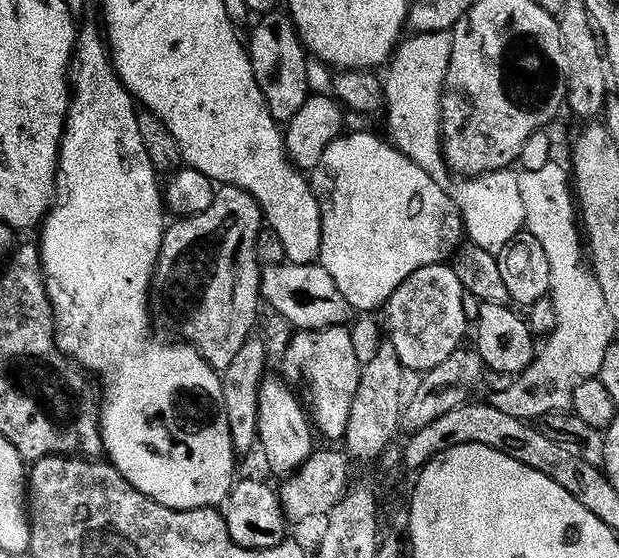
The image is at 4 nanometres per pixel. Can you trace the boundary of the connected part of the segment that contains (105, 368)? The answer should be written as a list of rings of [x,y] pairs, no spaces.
[[[88,23],[85,27],[83,24],[79,28],[74,52],[74,81],[82,81],[90,73],[90,77],[94,79],[94,85],[90,85],[90,87],[96,87],[96,77],[98,77],[98,97],[102,91],[102,113],[100,111],[98,113],[84,113],[84,111],[80,111],[80,107],[69,106],[68,124],[64,126],[64,140],[60,146],[60,170],[56,173],[58,204],[53,206],[47,219],[44,220],[42,224],[44,236],[38,239],[40,256],[44,262],[44,273],[48,280],[48,296],[52,302],[52,312],[56,318],[56,344],[61,355],[71,359],[76,366],[84,368],[85,372],[91,373],[93,376],[96,374],[104,382],[100,405],[100,432],[102,433],[104,455],[107,462],[116,467],[118,473],[122,473],[122,477],[126,477],[126,481],[130,481],[130,485],[134,485],[134,489],[138,489],[138,493],[150,497],[155,503],[166,509],[178,509],[179,511],[193,511],[203,507],[216,509],[227,503],[228,495],[238,482],[238,474],[236,475],[238,456],[234,449],[234,441],[230,437],[230,421],[226,417],[224,384],[218,372],[196,352],[195,347],[184,341],[159,343],[152,336],[152,327],[148,324],[148,295],[150,299],[153,294],[152,281],[156,277],[156,266],[160,260],[160,250],[166,230],[166,222],[164,223],[166,201],[161,176],[150,161],[150,153],[146,153],[146,145],[142,145],[138,104],[127,87],[124,86],[120,76],[117,75],[110,48],[102,34],[101,24],[96,23]]]

